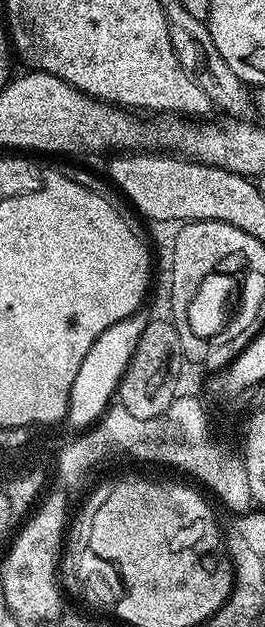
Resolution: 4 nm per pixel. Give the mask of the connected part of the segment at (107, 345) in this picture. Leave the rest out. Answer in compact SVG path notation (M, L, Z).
M143 312L130 314L125 320L117 320L97 340L93 340L93 348L85 352L85 360L81 360L81 368L77 368L77 377L73 379L73 388L69 392L66 425L71 425L75 432L83 432L94 427L99 418L111 405L119 389L121 376L127 371L129 360L137 348L137 340L141 340L141 332L145 332L148 315Z

